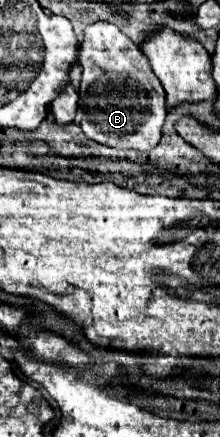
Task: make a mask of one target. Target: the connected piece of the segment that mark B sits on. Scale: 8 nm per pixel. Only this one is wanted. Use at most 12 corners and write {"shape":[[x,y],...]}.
{"shape":[[116,25],[84,29],[74,83],[52,101],[92,141],[152,151],[166,93]]}

